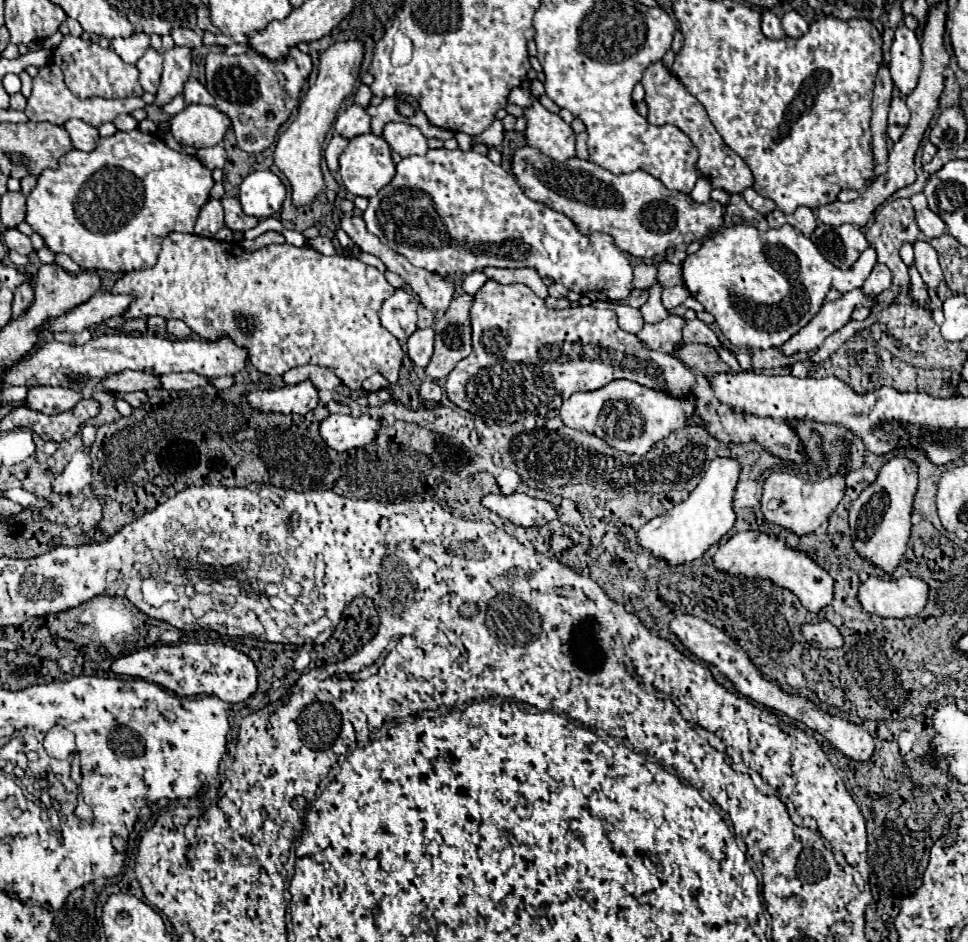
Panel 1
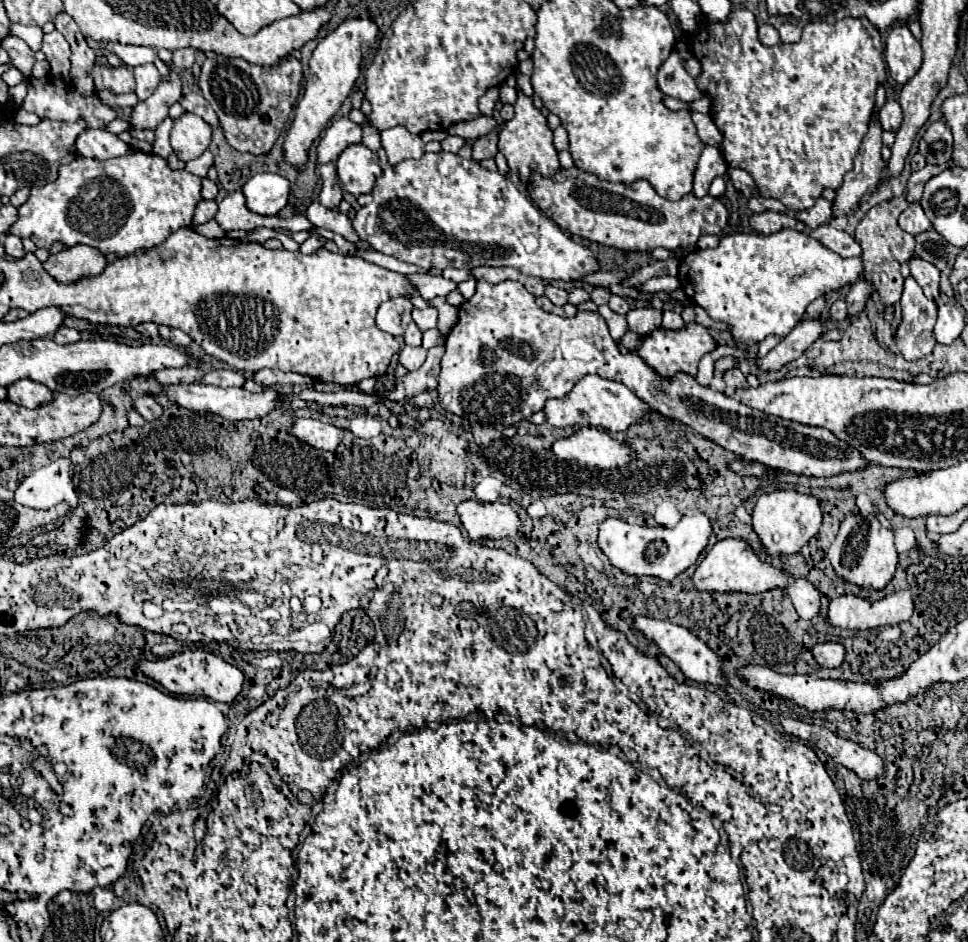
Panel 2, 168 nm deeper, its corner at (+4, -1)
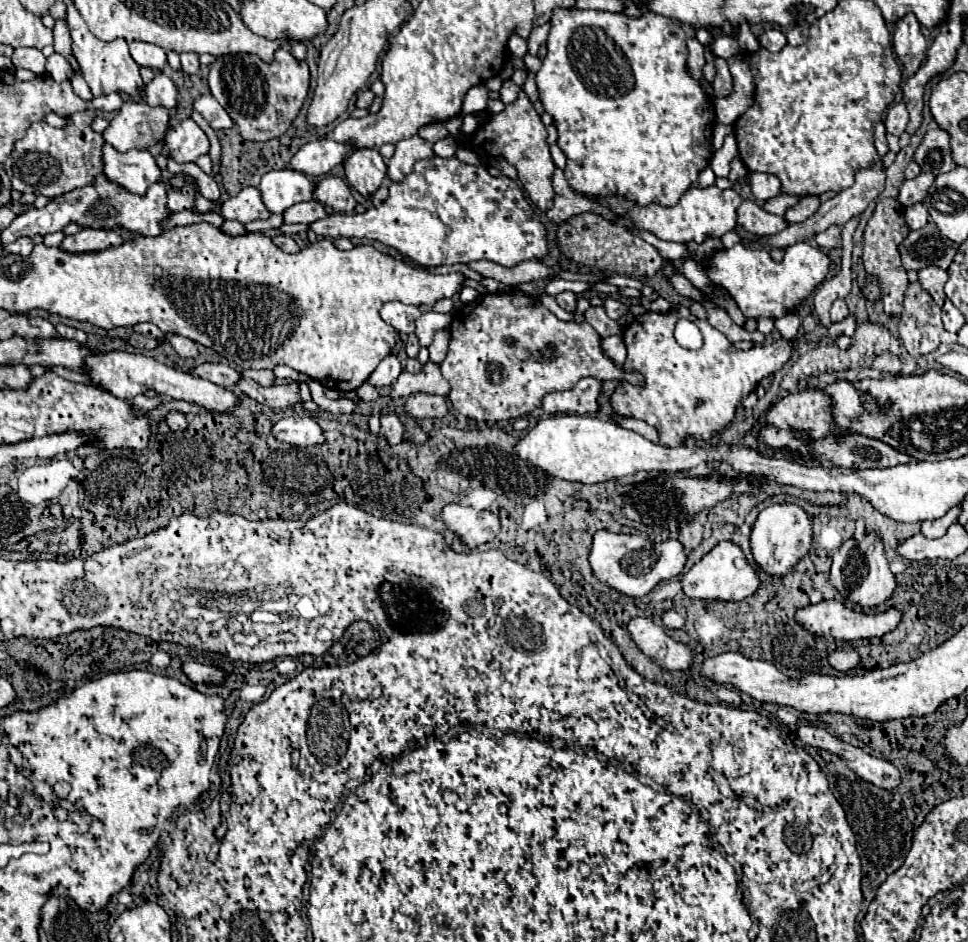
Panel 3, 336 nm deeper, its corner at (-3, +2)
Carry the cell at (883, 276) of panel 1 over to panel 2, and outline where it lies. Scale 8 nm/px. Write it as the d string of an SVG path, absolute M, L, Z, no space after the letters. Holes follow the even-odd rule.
M860 278L856 284L852 284L848 296L846 296L846 304L848 304L848 316L856 316L864 310L866 306L866 300L872 296L874 288L872 288L872 282Z

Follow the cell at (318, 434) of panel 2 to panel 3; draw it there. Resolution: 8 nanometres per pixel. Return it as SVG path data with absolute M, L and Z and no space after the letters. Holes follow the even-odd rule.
M291 415L283 417L273 423L271 433L277 441L297 445L297 447L309 447L309 445L319 445L325 441L321 427L317 421L309 415Z

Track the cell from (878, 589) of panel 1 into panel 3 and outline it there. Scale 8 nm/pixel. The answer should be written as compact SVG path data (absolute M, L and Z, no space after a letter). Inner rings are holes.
M821 601L815 605L807 605L803 609L797 609L795 621L815 637L833 637L837 641L855 641L855 639L867 639L867 637L883 637L885 633L893 631L897 627L897 623L901 621L901 613L891 607L885 613L867 615L867 613L849 609L839 601Z

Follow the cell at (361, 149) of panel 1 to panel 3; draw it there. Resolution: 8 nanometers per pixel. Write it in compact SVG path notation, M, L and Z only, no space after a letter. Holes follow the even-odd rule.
M357 149L345 159L345 175L361 195L373 195L387 177L387 165L377 149Z

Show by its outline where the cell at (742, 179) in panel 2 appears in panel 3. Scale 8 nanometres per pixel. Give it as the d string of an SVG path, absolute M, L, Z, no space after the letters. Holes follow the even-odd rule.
M755 173L751 175L751 191L755 199L767 201L781 195L781 181L769 173Z

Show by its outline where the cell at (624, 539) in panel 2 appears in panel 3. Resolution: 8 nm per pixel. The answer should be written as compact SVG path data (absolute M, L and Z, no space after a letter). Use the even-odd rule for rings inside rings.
M597 531L593 535L593 545L589 553L589 565L593 569L593 575L607 587L627 597L643 597L657 583L673 579L675 575L681 573L685 559L687 553L683 551L683 545L675 539L653 543L639 535L623 535L611 531Z

